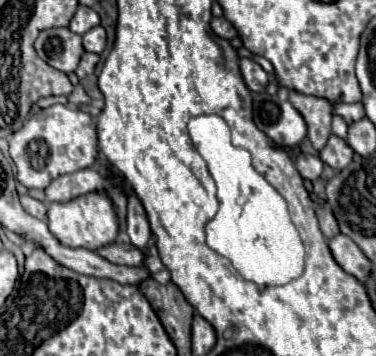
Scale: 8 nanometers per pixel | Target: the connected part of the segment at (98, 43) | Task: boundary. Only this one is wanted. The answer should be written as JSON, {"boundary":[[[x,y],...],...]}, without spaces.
{"boundary":[[[101,25],[93,27],[91,31],[87,31],[83,35],[83,47],[85,47],[85,51],[101,53],[105,49],[105,43],[107,43],[107,35],[105,35],[105,29]]]}

